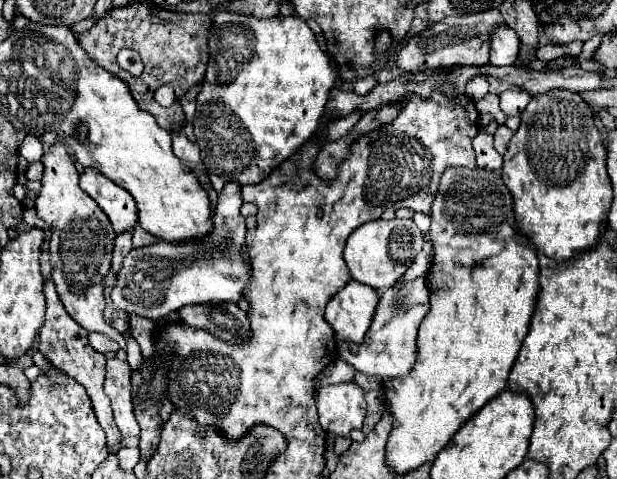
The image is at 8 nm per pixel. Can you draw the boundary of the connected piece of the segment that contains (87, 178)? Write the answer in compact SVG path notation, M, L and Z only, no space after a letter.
M92 167L82 171L80 187L102 207L116 233L134 229L136 203L132 201L132 195L126 189L108 181L98 169L92 169Z

